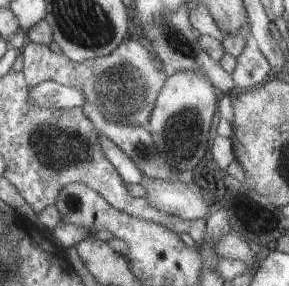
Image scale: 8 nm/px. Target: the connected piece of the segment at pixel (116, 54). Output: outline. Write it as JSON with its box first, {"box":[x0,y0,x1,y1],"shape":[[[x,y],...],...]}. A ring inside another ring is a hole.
{"box":[21,35,171,127],"shape":[[[138,35],[124,40],[111,54],[90,58],[86,62],[72,61],[64,54],[58,55],[48,46],[32,41],[21,48],[21,53],[21,72],[30,87],[52,80],[79,89],[85,95],[85,103],[99,109],[108,121],[136,127],[149,127],[159,95],[171,74],[168,64],[154,57],[156,52],[152,51],[152,43]]]}

